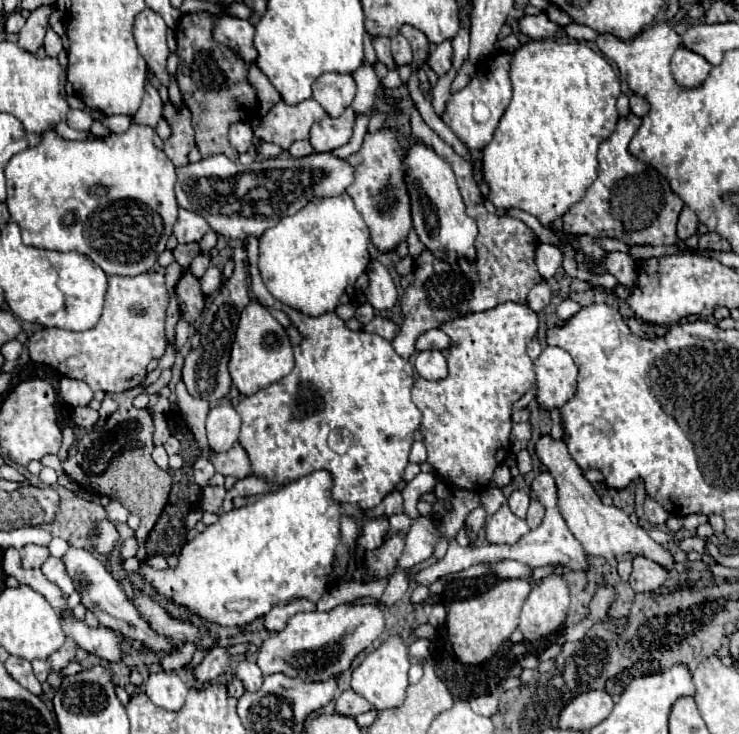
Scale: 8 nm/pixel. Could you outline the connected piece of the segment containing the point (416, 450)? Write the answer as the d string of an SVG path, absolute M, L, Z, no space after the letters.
M415 441L409 454L409 462L421 464L426 462L426 459L427 451L424 443L421 441Z

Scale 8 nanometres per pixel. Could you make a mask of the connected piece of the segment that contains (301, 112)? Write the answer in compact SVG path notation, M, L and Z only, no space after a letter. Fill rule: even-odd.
M305 99L297 105L287 105L285 101L279 101L263 117L263 125L255 129L255 135L261 141L277 143L287 149L293 141L309 139L311 125L325 117L325 109L315 99Z

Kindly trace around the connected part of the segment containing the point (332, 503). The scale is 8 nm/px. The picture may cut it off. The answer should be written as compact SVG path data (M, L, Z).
M315 471L279 487L277 491L265 493L245 507L223 513L215 525L209 525L193 541L183 545L177 569L157 571L143 563L139 573L163 597L171 597L175 603L187 605L201 619L229 627L247 625L269 613L271 607L291 599L309 599L317 603L331 587L333 559L339 543L341 505L331 497L331 485L333 475L329 471Z

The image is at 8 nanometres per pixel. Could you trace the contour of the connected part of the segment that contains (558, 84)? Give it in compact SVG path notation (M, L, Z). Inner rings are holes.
M568 37L529 41L513 51L509 65L513 97L505 109L493 141L483 149L483 169L489 183L489 199L497 209L517 207L535 215L543 225L557 217L585 195L597 177L597 149L613 133L619 119L615 101L621 94L620 80L609 61L585 41Z

